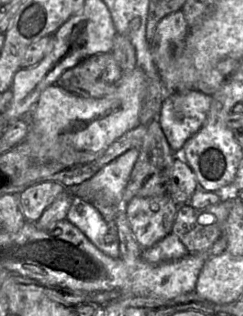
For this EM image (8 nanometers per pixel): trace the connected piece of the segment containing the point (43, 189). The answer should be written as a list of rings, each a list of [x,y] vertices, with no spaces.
[[[47,181],[35,184],[19,194],[22,214],[26,221],[37,222],[45,209],[66,189],[58,182]]]

